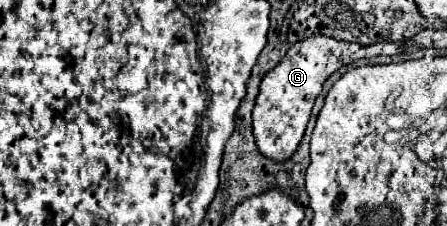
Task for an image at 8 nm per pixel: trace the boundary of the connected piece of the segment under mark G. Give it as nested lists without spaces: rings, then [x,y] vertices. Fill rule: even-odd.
[[[311,36],[301,40],[299,44],[293,44],[287,50],[287,54],[281,58],[281,62],[271,72],[265,74],[259,86],[257,102],[253,108],[253,134],[259,150],[275,162],[283,162],[291,158],[291,154],[297,150],[305,134],[313,102],[319,96],[323,82],[343,64],[353,64],[361,58],[379,56],[385,52],[383,48],[385,48],[383,44],[361,46],[355,42],[333,40],[327,36]]]

